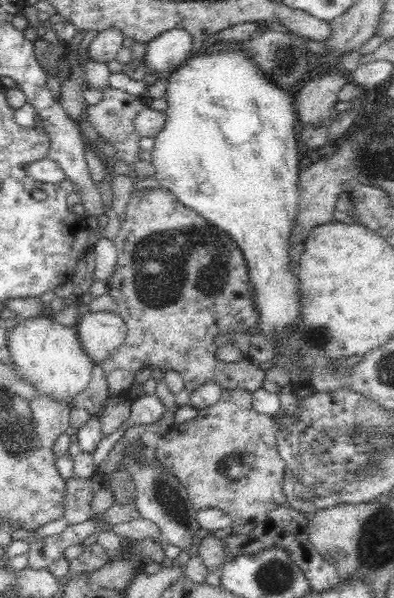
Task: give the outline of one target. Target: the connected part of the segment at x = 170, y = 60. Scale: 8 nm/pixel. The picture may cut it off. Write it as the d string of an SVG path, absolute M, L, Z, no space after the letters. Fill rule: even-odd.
M178 28L168 30L168 33L154 38L148 43L144 52L146 74L159 74L161 78L164 78L188 58L193 42L192 35L188 31Z

